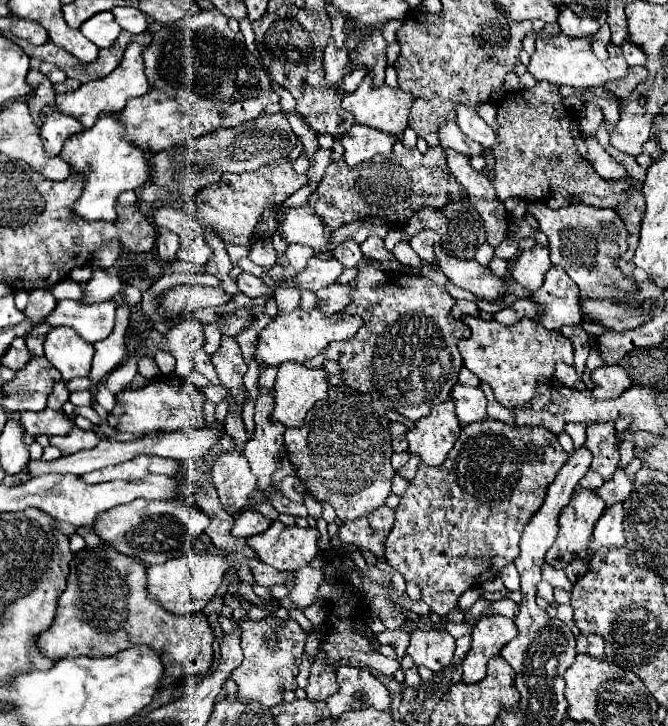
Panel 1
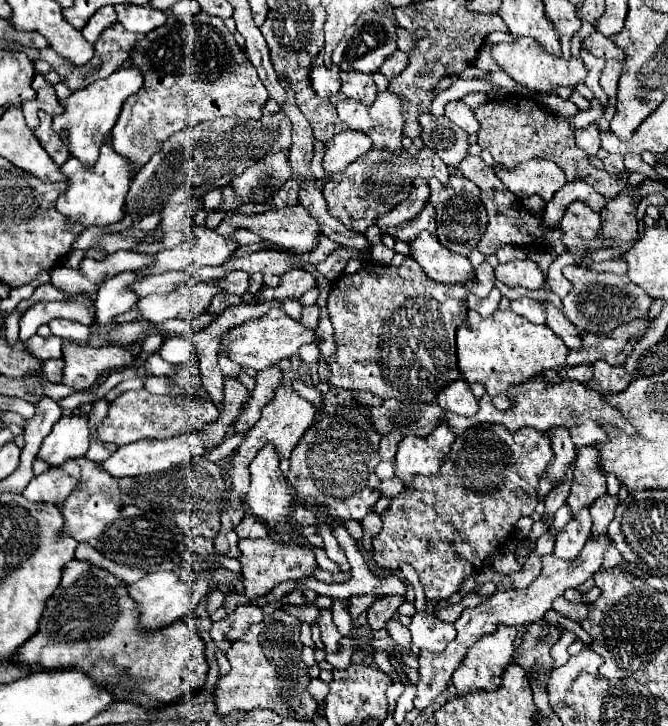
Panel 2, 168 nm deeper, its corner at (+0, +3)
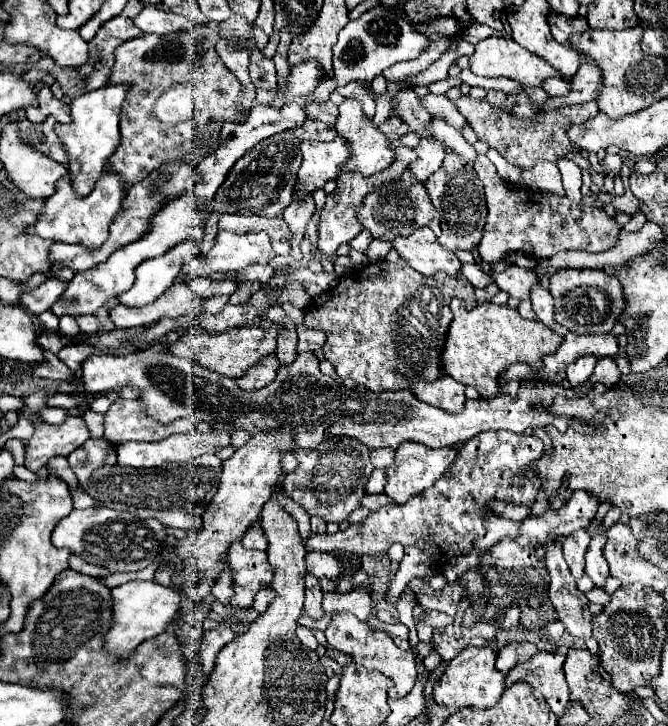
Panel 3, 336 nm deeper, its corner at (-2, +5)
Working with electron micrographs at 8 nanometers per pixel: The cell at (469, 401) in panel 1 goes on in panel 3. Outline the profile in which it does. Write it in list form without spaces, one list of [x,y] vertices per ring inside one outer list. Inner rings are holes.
[[[439,376],[433,382],[409,380],[409,390],[417,400],[437,406],[445,412],[463,410],[463,404],[465,404],[465,392],[463,392],[465,386],[449,376]]]

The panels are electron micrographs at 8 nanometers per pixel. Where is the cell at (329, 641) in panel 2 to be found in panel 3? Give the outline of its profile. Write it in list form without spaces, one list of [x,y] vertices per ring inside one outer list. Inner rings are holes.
[[[305,574],[305,612],[319,620],[325,612],[321,608],[321,600],[323,600],[323,592],[321,592],[321,584],[315,576]]]

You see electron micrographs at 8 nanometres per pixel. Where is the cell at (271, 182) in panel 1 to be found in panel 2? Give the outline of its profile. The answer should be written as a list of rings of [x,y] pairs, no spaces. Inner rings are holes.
[[[227,184],[227,186],[223,186],[223,188],[219,188],[219,192],[223,194],[223,198],[221,198],[221,204],[219,204],[219,208],[215,208],[215,210],[211,210],[211,212],[225,212],[225,210],[233,210],[233,208],[237,208],[237,206],[241,206],[243,204],[243,198],[233,190],[233,186],[231,184]]]

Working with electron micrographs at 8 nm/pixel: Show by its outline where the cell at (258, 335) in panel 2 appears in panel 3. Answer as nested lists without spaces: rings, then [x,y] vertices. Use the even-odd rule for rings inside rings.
[[[273,324],[269,330],[263,330],[259,326],[243,326],[243,328],[231,328],[227,332],[219,332],[219,334],[211,334],[211,332],[185,334],[169,346],[169,354],[177,356],[177,358],[195,360],[197,364],[201,364],[207,370],[217,372],[221,376],[241,378],[241,374],[245,374],[261,358],[275,354],[275,350],[277,350],[277,330],[279,328]]]

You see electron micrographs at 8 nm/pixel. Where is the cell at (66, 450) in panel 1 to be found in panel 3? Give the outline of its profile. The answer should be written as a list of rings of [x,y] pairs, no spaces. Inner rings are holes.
[[[27,416],[35,424],[35,432],[25,440],[25,468],[39,472],[49,458],[69,456],[89,440],[87,424],[81,416],[67,416],[61,424],[47,424],[35,416]]]

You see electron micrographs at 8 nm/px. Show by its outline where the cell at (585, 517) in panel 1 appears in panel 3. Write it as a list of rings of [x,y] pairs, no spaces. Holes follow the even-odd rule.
[[[577,530],[573,532],[569,538],[563,540],[563,556],[569,564],[569,570],[573,574],[575,580],[579,580],[583,576],[583,568],[585,568],[585,552],[589,548],[589,534],[587,530]]]

